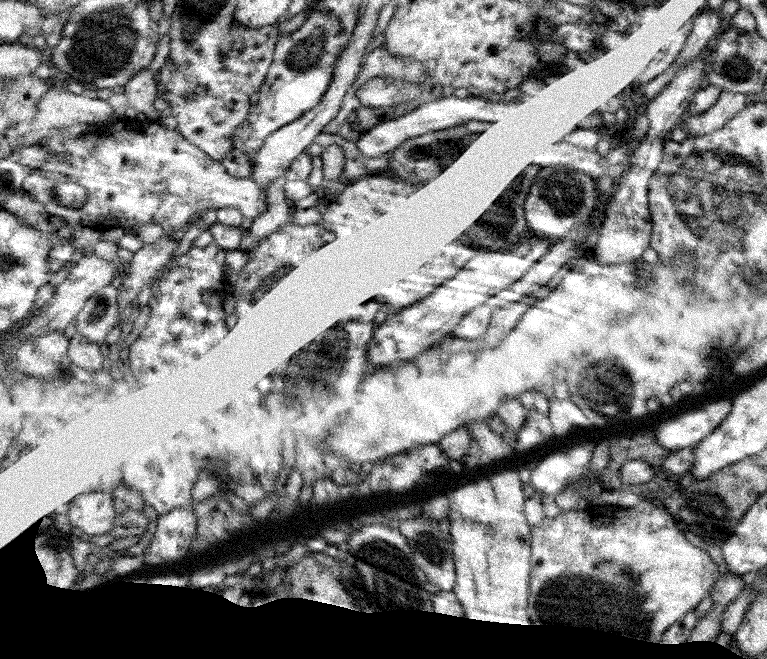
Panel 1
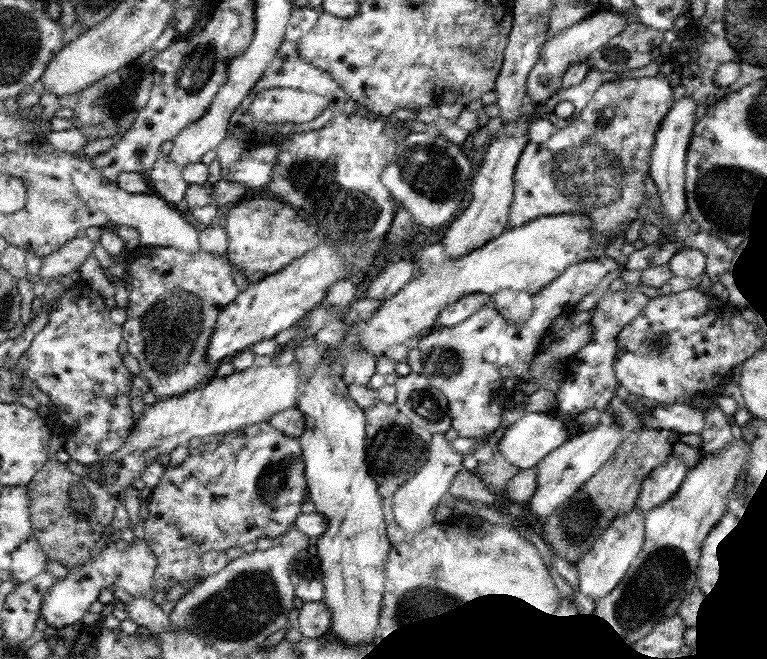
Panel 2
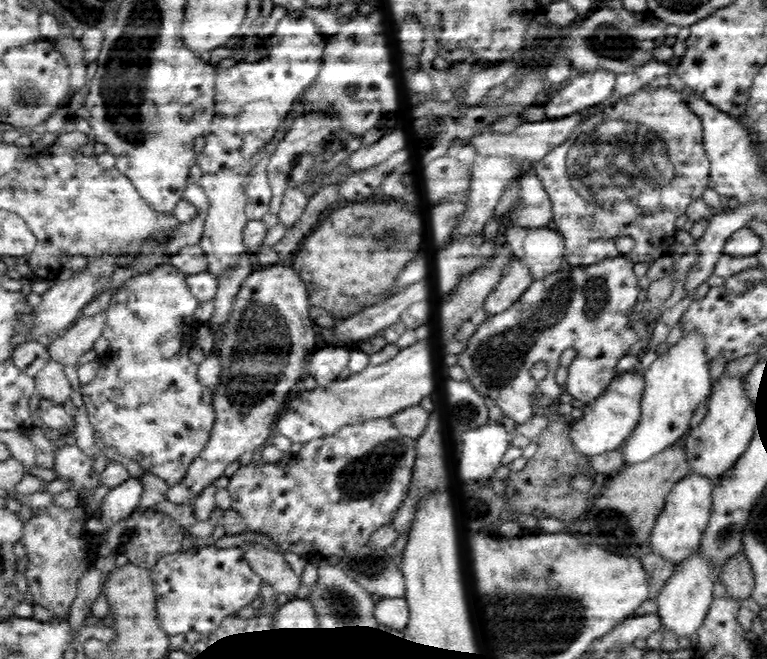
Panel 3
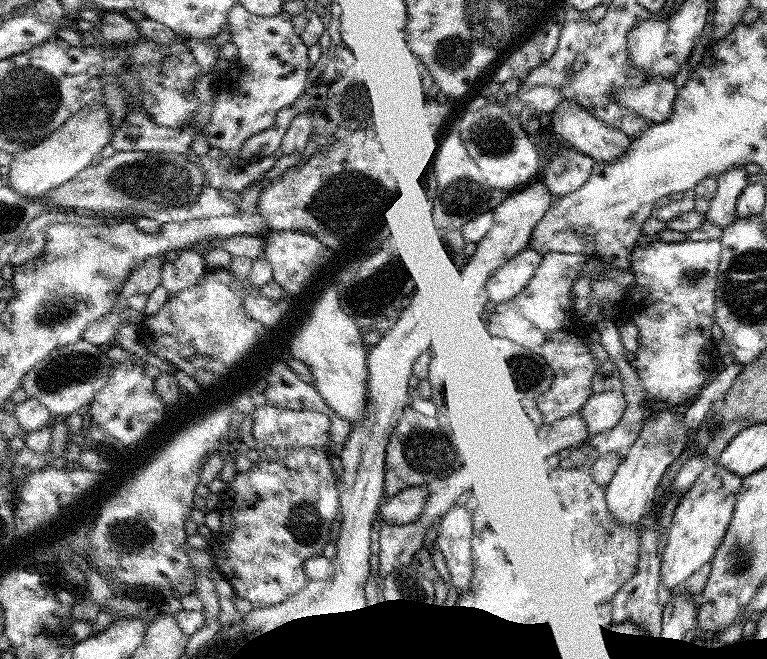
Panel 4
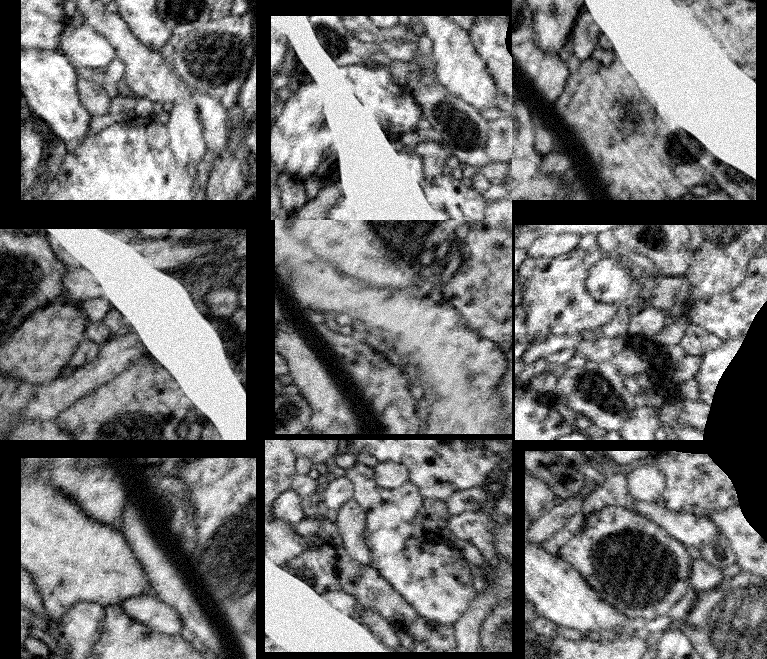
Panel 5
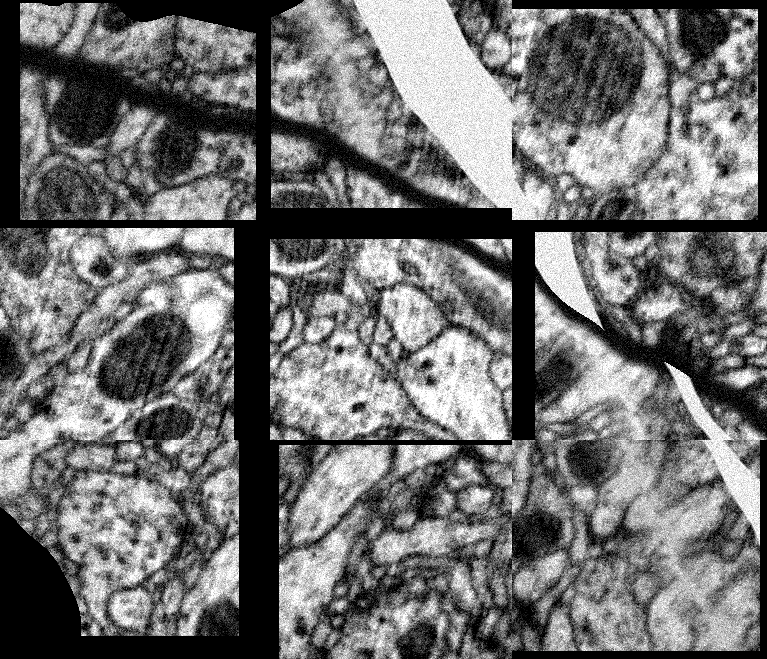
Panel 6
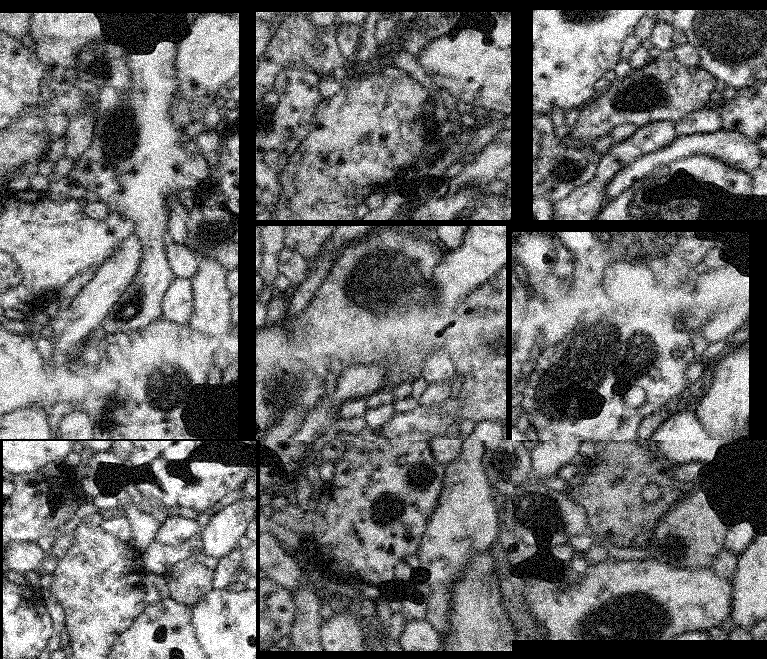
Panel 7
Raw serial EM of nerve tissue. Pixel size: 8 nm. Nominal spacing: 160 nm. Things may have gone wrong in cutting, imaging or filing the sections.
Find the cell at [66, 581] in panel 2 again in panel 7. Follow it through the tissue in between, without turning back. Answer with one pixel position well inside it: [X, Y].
[239, 631]

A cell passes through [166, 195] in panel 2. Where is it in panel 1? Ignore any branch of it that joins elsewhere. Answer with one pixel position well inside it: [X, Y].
[280, 212]

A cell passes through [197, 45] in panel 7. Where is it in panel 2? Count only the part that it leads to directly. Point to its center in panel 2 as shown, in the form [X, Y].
[128, 35]

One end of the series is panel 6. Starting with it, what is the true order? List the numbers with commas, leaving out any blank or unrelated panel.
6, 4, 5, 2, 1, 3, 7

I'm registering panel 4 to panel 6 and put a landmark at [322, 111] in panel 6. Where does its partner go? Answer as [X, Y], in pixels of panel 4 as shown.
[227, 28]

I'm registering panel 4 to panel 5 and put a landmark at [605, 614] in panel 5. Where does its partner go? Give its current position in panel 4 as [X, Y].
[50, 148]

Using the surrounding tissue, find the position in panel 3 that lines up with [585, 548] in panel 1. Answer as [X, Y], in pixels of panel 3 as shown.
[490, 565]

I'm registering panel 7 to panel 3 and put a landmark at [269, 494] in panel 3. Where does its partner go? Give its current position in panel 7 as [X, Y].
[304, 525]

